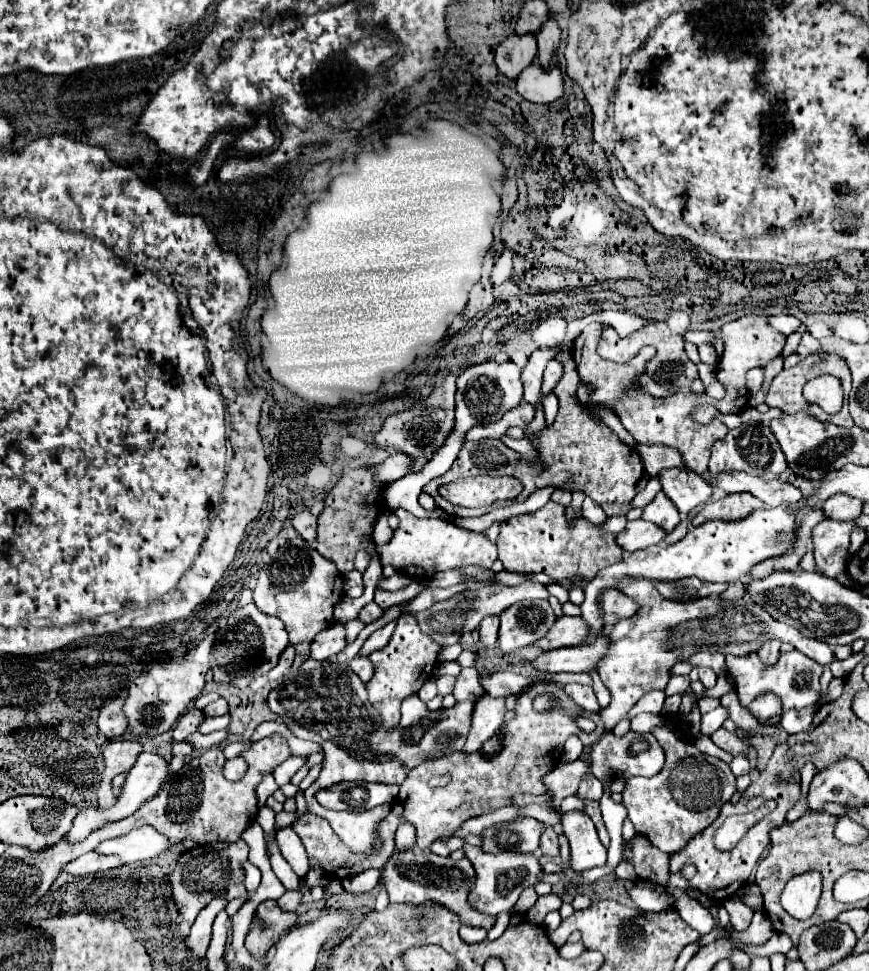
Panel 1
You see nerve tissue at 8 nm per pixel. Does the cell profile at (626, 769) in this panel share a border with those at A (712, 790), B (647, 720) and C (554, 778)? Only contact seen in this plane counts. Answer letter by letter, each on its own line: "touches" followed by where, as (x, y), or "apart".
A: touches (663, 764)
B: touches (640, 732)
C: touches (589, 765)

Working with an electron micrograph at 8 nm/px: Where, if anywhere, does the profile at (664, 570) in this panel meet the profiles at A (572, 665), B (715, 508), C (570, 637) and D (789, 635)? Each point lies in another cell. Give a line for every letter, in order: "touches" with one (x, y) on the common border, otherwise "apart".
A: touches (592, 639)
B: touches (728, 520)
C: touches (589, 626)
D: touches (635, 579)

